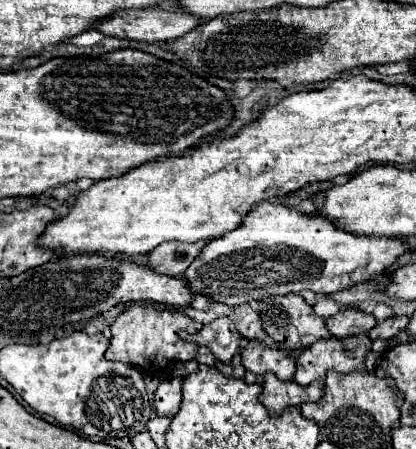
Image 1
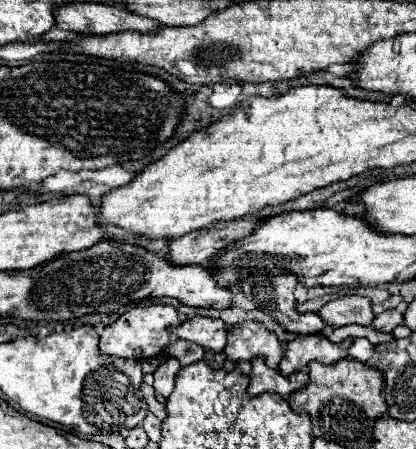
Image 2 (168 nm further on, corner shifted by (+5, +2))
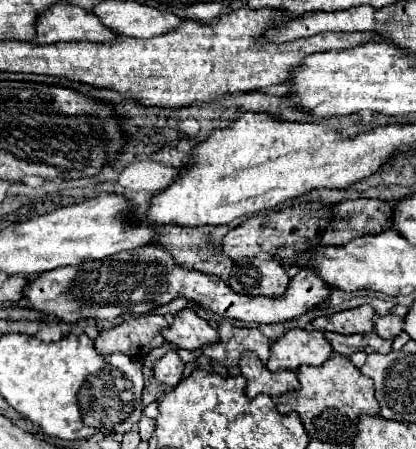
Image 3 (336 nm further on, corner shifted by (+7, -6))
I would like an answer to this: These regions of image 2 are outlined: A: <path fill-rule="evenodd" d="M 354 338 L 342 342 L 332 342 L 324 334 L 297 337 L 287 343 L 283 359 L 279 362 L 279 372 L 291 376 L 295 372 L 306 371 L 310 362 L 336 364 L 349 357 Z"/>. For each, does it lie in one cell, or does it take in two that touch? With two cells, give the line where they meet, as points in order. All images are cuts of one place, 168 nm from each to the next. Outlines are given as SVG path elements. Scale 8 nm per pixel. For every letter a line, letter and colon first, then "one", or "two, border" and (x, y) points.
A: one

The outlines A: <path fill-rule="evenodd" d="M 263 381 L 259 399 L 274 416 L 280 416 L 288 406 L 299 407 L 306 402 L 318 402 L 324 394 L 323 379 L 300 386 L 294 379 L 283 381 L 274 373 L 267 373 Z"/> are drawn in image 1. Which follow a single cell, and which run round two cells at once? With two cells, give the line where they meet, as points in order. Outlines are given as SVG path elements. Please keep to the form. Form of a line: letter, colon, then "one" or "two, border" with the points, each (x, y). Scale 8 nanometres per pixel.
A: one

